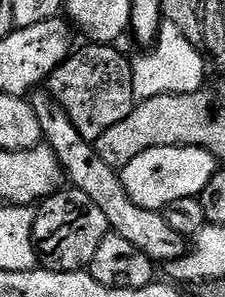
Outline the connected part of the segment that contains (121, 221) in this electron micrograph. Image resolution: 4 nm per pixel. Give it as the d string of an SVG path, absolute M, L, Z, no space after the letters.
M44 89L37 90L31 96L30 102L34 109L34 117L38 117L38 125L42 125L46 146L56 155L56 160L63 168L67 182L75 190L86 193L86 197L90 197L90 201L94 201L94 205L102 209L109 228L115 234L126 237L126 241L131 241L133 245L138 245L138 249L142 249L142 253L146 253L154 261L160 261L160 259L171 261L184 254L185 236L170 229L170 225L166 225L161 212L147 211L132 202L130 193L126 193L117 168L108 167L106 161L98 157L95 146L84 139L82 133L78 133L78 129L74 129L74 121L70 121L66 109L62 109L62 105L51 93Z

